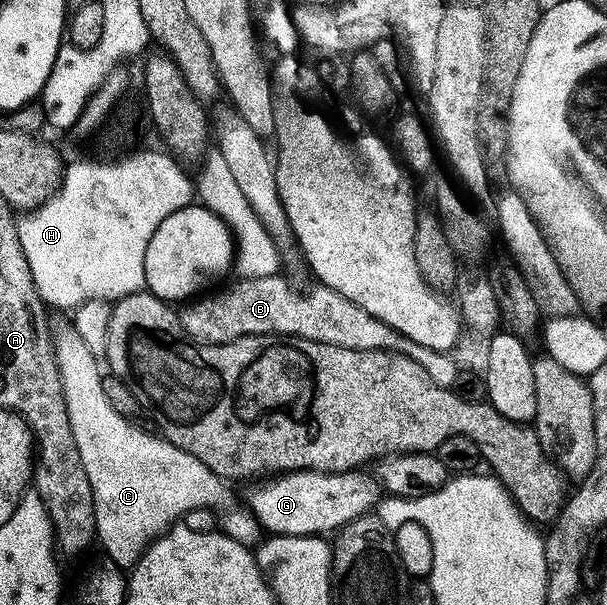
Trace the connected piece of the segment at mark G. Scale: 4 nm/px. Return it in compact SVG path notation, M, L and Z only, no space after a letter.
M313 471L286 472L261 482L247 496L246 507L256 518L262 529L276 536L311 536L329 534L346 525L360 521L367 512L371 511L379 500L381 487L374 475L363 474L364 471L325 473Z

